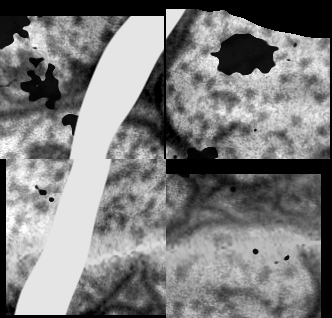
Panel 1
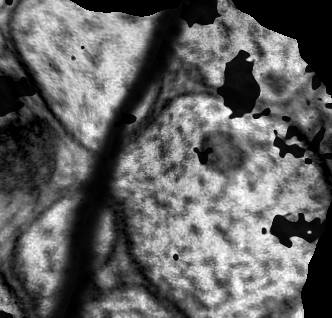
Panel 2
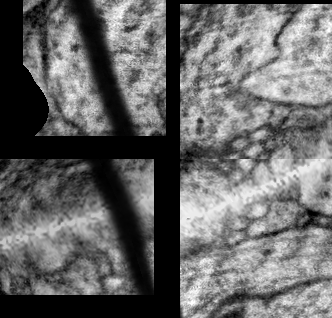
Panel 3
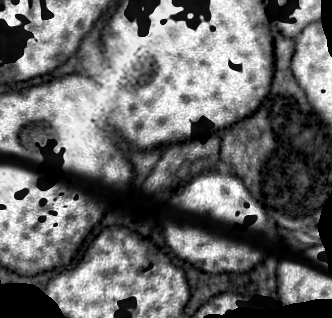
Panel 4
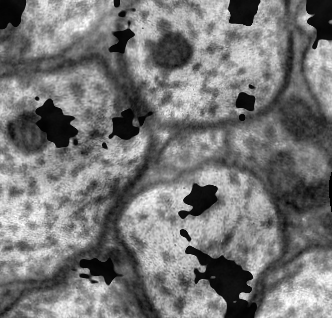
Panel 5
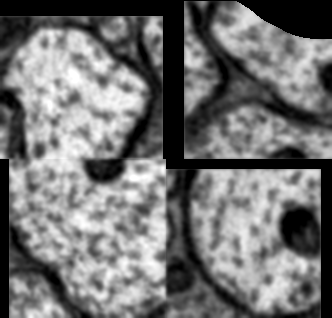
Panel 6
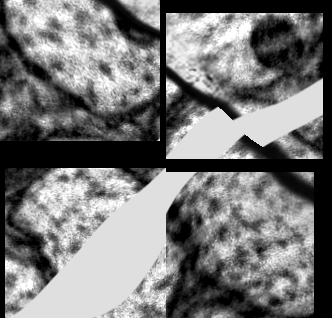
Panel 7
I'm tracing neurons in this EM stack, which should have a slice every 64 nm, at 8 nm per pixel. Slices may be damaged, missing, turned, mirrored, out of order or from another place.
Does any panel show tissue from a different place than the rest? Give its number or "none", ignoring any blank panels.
3

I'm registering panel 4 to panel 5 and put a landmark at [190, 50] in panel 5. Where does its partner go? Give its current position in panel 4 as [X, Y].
[161, 63]

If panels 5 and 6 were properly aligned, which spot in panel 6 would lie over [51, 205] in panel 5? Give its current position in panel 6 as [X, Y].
[78, 228]

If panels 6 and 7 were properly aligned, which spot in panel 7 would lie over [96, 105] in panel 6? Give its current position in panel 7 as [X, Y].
[155, 277]

